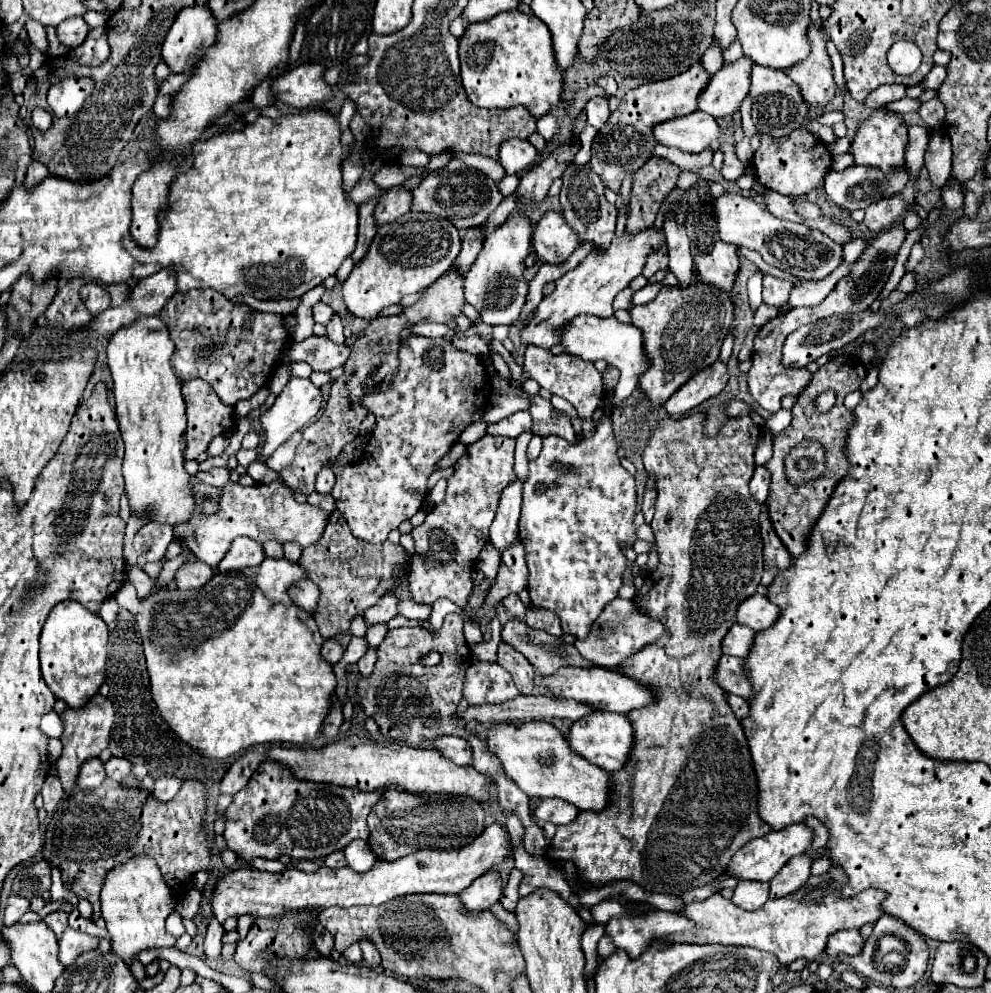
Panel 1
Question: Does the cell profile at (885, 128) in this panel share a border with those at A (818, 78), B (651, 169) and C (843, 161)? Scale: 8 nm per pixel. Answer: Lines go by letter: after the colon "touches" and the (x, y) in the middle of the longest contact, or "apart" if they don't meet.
A: apart
B: apart
C: touches (852, 155)

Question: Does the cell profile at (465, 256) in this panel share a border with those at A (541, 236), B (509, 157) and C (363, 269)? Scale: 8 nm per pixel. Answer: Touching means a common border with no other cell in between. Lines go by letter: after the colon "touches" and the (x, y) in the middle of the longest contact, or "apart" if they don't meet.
A: apart
B: apart
C: touches (459, 251)

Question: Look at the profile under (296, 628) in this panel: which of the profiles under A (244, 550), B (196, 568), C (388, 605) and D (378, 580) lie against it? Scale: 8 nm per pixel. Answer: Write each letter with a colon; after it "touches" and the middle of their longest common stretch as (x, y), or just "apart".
A: touches (242, 569)
B: touches (196, 588)
C: apart
D: touches (317, 627)

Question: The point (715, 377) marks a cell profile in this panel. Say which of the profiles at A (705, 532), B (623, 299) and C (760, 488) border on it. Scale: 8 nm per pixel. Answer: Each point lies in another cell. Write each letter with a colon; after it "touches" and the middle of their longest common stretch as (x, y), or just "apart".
A: touches (676, 417)
B: apart
C: apart

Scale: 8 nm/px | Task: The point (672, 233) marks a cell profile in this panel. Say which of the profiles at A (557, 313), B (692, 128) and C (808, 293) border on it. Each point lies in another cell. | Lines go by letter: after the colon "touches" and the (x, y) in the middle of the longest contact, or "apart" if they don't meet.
A: touches (665, 235)
B: apart
C: apart

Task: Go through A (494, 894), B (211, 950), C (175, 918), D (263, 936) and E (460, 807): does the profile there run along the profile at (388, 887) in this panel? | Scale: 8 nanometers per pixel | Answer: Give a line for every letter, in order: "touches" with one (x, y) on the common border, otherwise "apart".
A: touches (475, 879)
B: touches (217, 919)
C: apart
D: touches (287, 913)
E: touches (450, 850)

